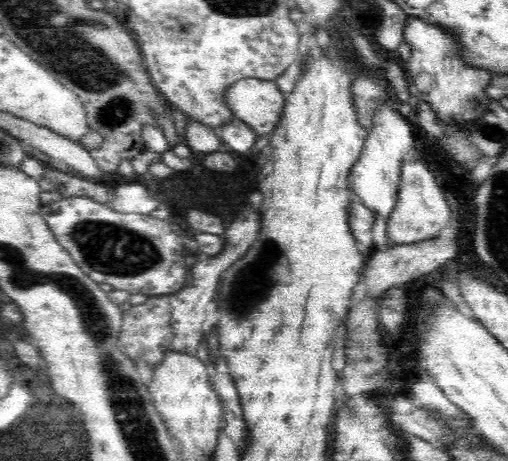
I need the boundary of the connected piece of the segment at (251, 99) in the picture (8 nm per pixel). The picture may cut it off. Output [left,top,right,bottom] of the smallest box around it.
[224,78,286,135]

